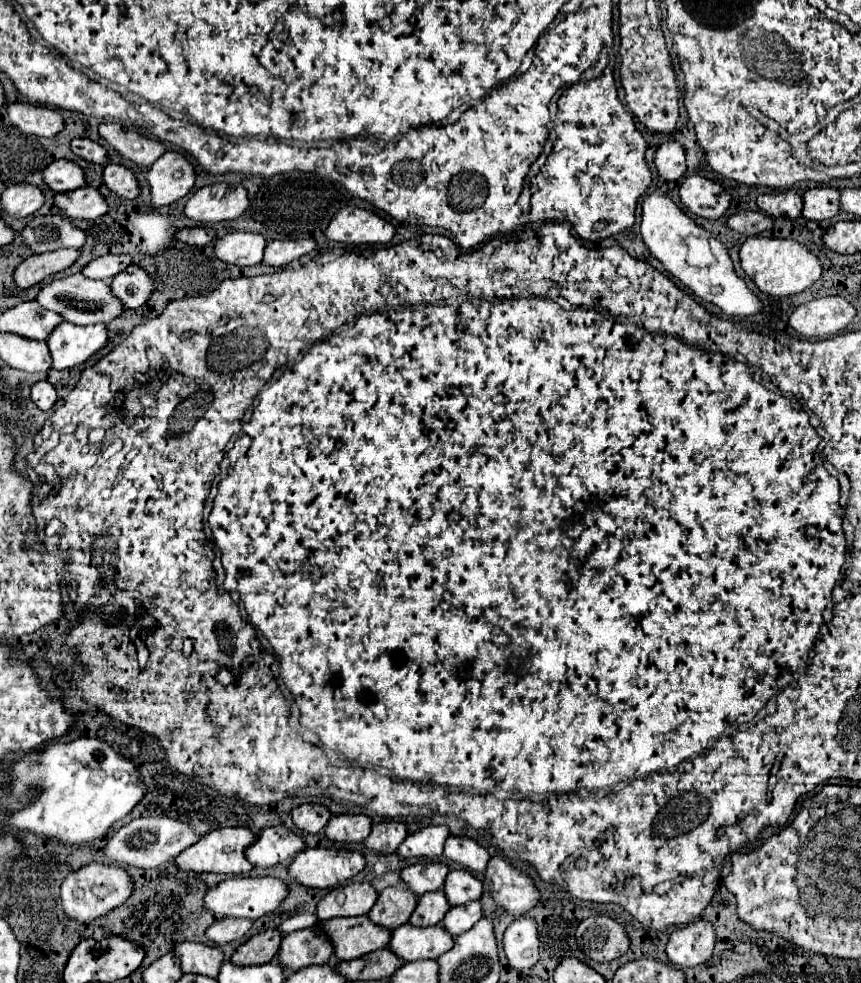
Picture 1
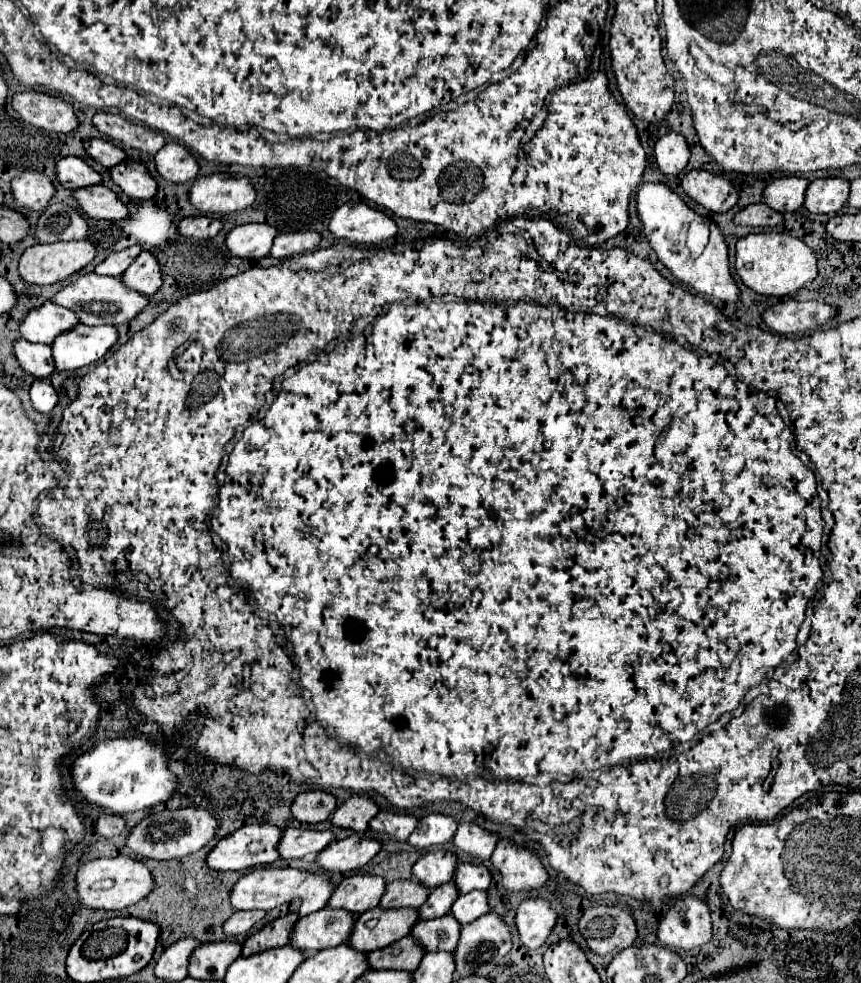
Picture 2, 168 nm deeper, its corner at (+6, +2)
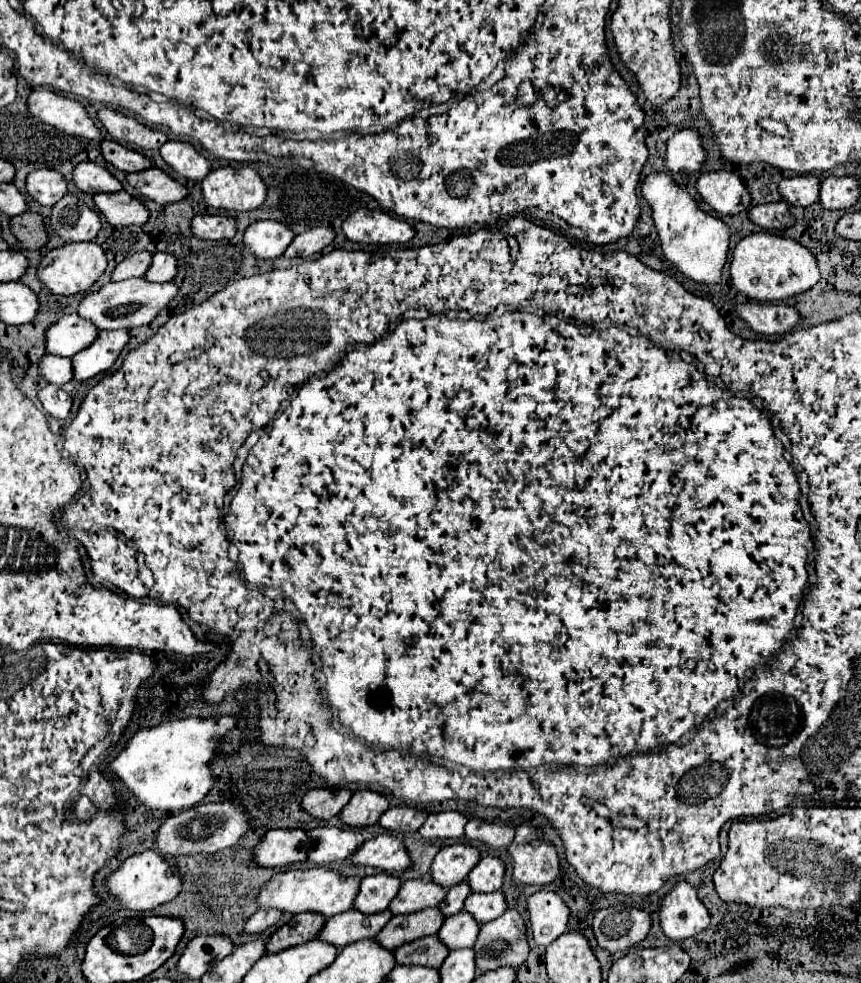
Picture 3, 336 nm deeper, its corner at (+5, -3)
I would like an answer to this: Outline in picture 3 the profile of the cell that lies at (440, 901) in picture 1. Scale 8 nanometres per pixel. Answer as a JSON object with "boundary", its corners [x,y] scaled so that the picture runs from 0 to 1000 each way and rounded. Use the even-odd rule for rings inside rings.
{"boundary":[[[539,896],[539,898],[527,900],[527,902],[520,906],[518,915],[513,917],[511,927],[513,927],[516,931],[534,929],[534,927],[539,925],[539,917],[541,917],[541,913],[544,913],[544,910],[546,910],[546,900],[544,900],[541,896]]]}

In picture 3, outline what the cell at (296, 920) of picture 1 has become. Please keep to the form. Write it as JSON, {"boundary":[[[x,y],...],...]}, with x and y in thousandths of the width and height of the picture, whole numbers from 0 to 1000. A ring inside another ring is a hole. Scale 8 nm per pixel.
{"boundary":[[[360,882],[360,884],[339,884],[332,888],[323,888],[316,892],[311,900],[300,910],[302,923],[321,923],[334,929],[353,929],[369,927],[376,933],[393,931],[402,925],[409,925],[409,919],[418,906],[418,892],[400,892],[395,886],[381,882]]]}

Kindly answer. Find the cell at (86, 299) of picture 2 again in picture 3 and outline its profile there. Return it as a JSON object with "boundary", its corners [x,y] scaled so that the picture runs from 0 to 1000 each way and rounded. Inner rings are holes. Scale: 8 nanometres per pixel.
{"boundary":[[[146,284],[139,288],[125,288],[116,296],[105,298],[91,312],[91,320],[105,325],[114,335],[153,335],[172,331],[204,300],[209,292],[202,286],[174,288],[170,284]]]}

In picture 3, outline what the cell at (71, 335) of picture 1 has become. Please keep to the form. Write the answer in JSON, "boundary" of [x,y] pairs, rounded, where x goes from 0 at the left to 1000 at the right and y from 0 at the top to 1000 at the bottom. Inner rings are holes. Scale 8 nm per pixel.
{"boundary":[[[135,335],[135,337],[116,337],[114,345],[98,357],[84,363],[86,369],[86,386],[100,388],[107,386],[121,377],[125,377],[142,355],[151,347],[149,335]]]}

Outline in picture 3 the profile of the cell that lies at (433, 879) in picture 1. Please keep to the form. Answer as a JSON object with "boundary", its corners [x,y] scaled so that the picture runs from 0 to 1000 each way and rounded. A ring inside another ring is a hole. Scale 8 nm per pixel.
{"boundary":[[[539,858],[518,860],[502,878],[502,892],[513,902],[532,900],[553,882],[555,874],[557,874],[557,864],[548,860]]]}

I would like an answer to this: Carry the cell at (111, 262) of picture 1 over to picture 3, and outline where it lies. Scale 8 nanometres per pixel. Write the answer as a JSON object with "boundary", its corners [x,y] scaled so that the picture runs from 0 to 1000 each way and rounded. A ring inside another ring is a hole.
{"boundary":[[[172,255],[151,259],[139,270],[135,270],[135,274],[130,278],[130,286],[144,286],[144,284],[153,284],[153,282],[167,282],[172,272],[174,272],[174,268],[177,268],[177,257],[172,257]]]}

